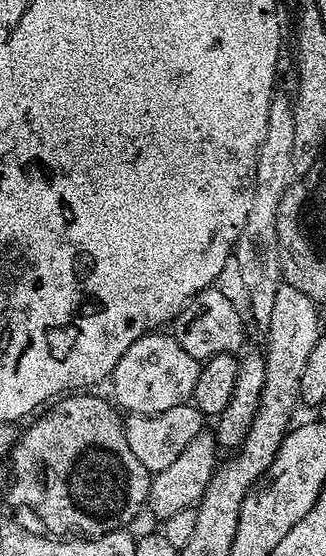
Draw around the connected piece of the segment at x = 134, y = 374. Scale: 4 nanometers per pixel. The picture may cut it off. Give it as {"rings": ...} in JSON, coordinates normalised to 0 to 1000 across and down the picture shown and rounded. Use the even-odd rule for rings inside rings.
{"rings":[[[463,597],[429,604],[417,619],[393,619],[380,640],[368,640],[368,655],[356,655],[334,676],[331,694],[350,700],[347,721],[390,746],[500,745],[592,718],[610,646],[577,640],[531,599],[497,599],[509,597]]]}

